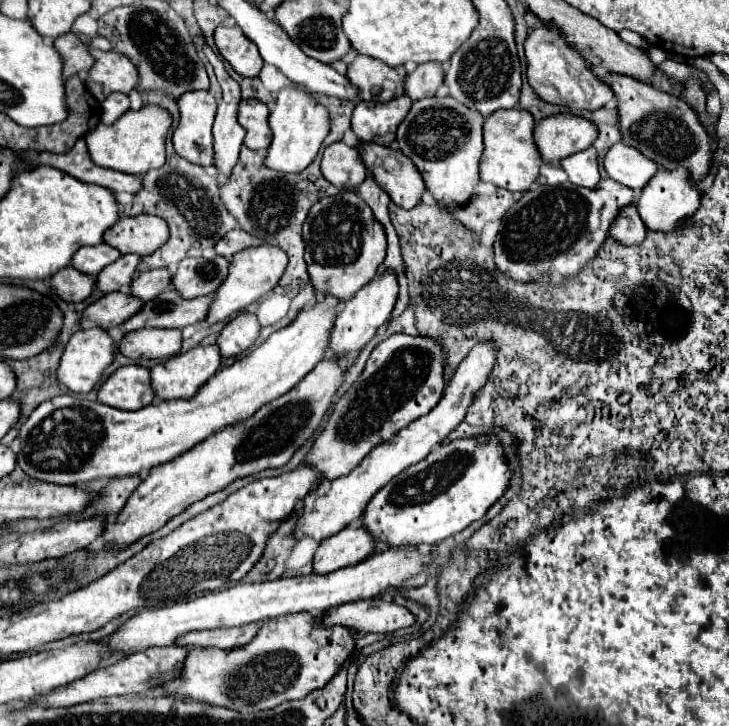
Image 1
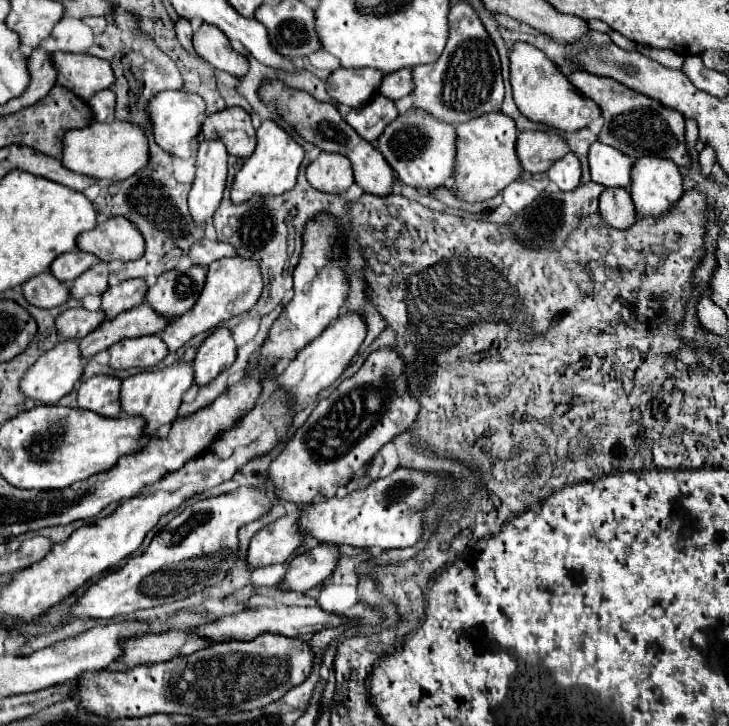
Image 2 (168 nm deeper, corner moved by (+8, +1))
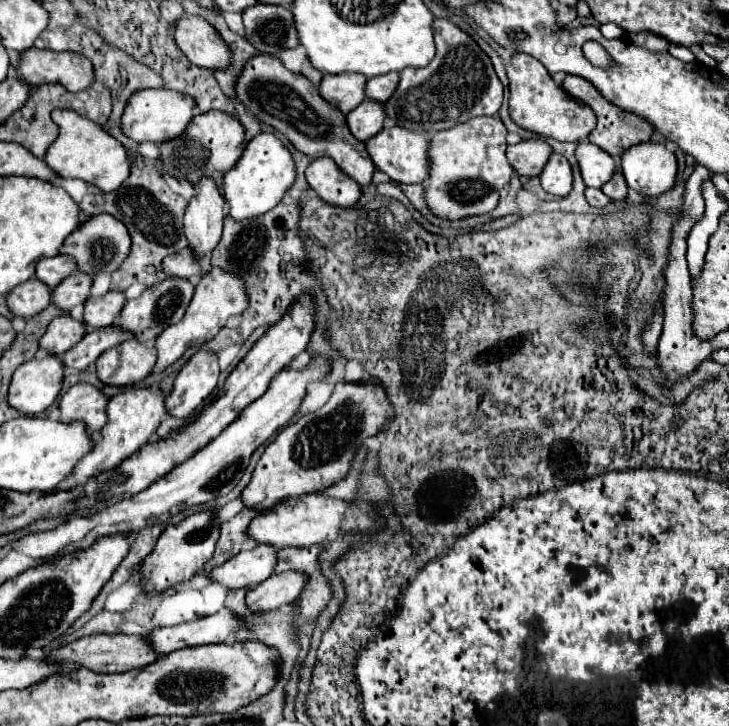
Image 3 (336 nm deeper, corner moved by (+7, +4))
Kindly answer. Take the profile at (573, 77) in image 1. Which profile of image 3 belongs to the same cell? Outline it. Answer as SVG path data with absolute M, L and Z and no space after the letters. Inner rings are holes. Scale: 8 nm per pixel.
M513 54L511 64L507 66L507 76L511 92L509 114L519 126L561 142L579 142L591 134L597 122L593 110L589 110L589 106L583 102L569 98L569 94L565 94L565 90L553 82L541 62L529 58L529 54Z

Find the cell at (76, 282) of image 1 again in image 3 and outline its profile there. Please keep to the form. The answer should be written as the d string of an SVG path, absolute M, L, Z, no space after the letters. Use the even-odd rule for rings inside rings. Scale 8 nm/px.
M31 278L21 286L15 286L7 296L7 306L15 316L33 318L41 310L51 304L51 288L47 288L41 280Z

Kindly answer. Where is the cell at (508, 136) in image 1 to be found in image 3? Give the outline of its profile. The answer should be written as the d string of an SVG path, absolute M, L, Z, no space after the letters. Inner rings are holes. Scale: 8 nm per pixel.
M473 118L465 126L455 126L437 134L431 134L431 178L427 186L429 208L443 218L459 220L471 214L485 214L497 206L499 190L509 184L515 172L505 158L507 130L501 118Z

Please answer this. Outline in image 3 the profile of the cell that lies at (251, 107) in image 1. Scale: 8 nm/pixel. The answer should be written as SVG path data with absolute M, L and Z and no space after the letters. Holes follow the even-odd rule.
M219 110L197 114L179 138L161 144L165 172L173 178L187 178L193 184L199 182L203 174L209 174L213 178L217 172L225 174L225 170L235 166L237 158L241 158L241 150L245 150L243 124L235 116Z

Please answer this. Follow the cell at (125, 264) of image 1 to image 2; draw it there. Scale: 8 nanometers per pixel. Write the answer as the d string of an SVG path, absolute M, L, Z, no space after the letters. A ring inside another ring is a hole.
M94 263L86 273L82 273L74 283L72 283L72 289L70 289L70 295L72 299L82 299L84 295L92 293L92 295L102 295L104 289L108 287L108 263Z

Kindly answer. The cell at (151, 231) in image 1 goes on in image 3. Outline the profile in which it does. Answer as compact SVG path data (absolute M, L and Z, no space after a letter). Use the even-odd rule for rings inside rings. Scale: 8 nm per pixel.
M99 214L89 218L85 224L81 224L63 244L61 254L69 254L77 260L77 266L81 272L87 274L99 274L99 272L113 272L121 266L121 262L127 258L131 250L131 238L129 230L125 230L125 224L109 214Z

